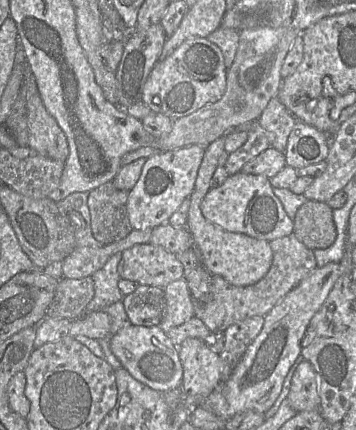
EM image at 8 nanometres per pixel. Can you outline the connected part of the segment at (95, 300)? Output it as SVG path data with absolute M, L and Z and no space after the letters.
M122 253L112 255L105 265L96 271L91 278L94 282L94 296L88 303L85 313L90 313L122 300L123 294L118 288L120 276L117 271Z

